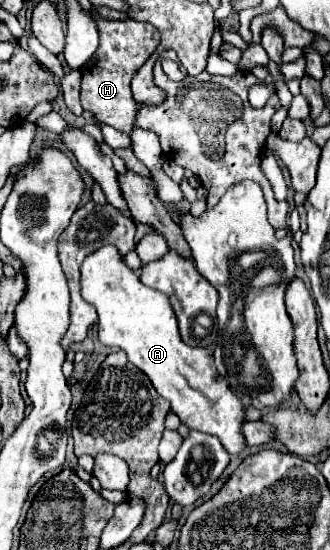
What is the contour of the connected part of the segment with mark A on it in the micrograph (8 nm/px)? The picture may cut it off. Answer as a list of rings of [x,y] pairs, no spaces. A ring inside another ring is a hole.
[[[103,246],[91,252],[81,264],[81,296],[99,314],[99,342],[121,348],[129,362],[153,382],[153,388],[171,404],[171,410],[191,430],[219,436],[229,454],[243,450],[241,424],[245,408],[219,376],[211,348],[187,346],[177,330],[169,298],[155,288],[141,284],[141,278],[125,264],[117,248]]]

